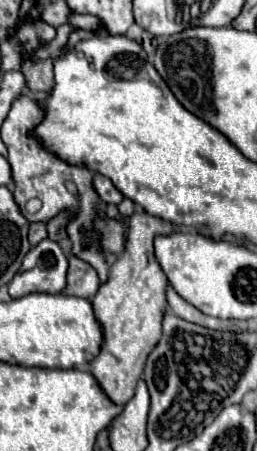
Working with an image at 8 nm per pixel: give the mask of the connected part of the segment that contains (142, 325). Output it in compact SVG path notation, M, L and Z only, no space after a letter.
M136 212L130 222L128 222L130 230L126 236L126 250L124 254L112 264L110 268L110 278L106 284L100 286L100 290L96 292L96 296L92 298L92 308L94 308L94 316L98 320L98 324L102 326L102 346L100 346L100 354L90 362L90 374L98 380L100 388L104 390L104 394L114 402L114 404L126 404L136 390L136 382L138 376L142 376L144 370L144 362L148 352L156 346L156 342L160 340L162 334L162 316L164 316L164 308L166 308L166 284L168 278L162 272L160 264L154 258L154 236L156 234L170 234L172 226L166 224L164 220L150 216L146 212Z

